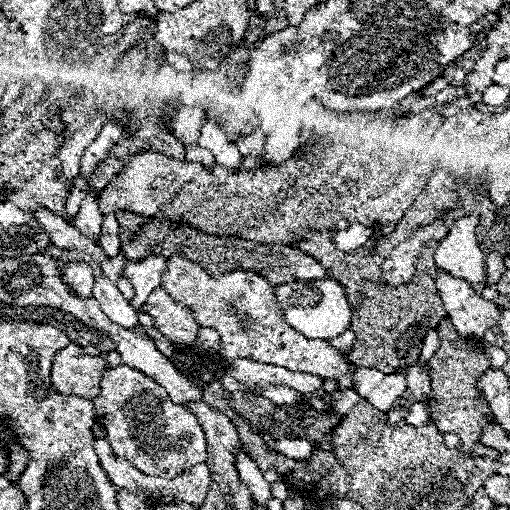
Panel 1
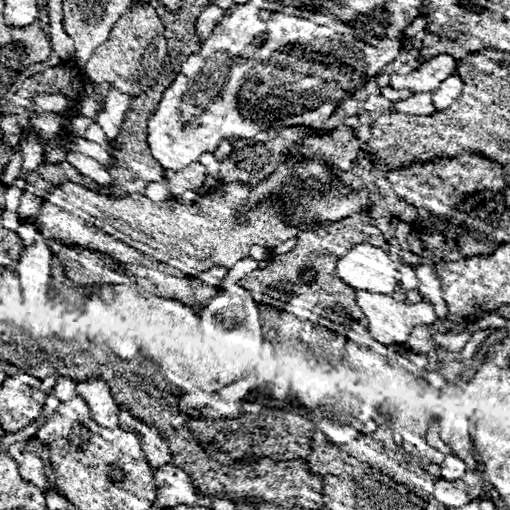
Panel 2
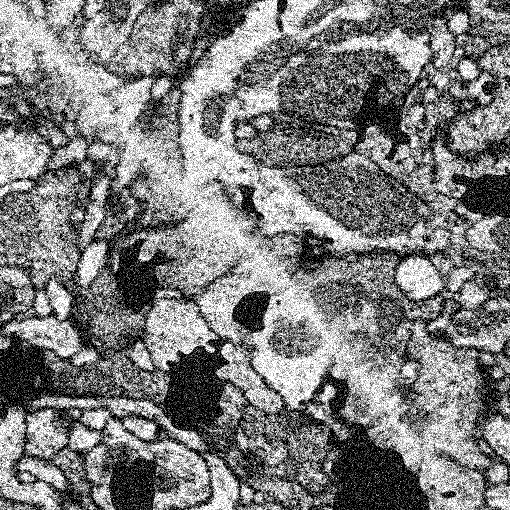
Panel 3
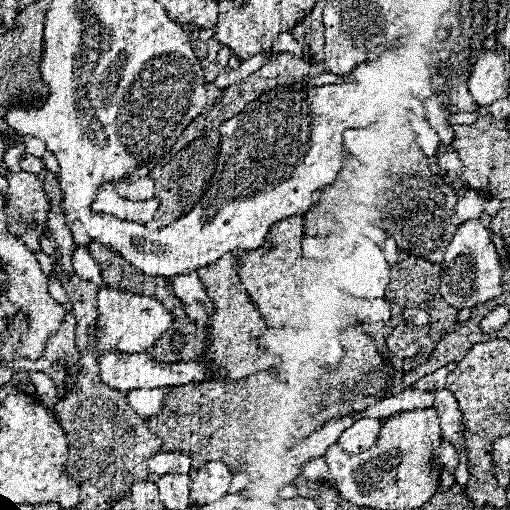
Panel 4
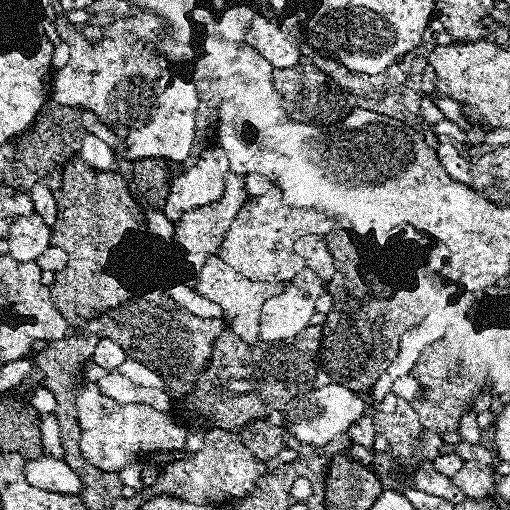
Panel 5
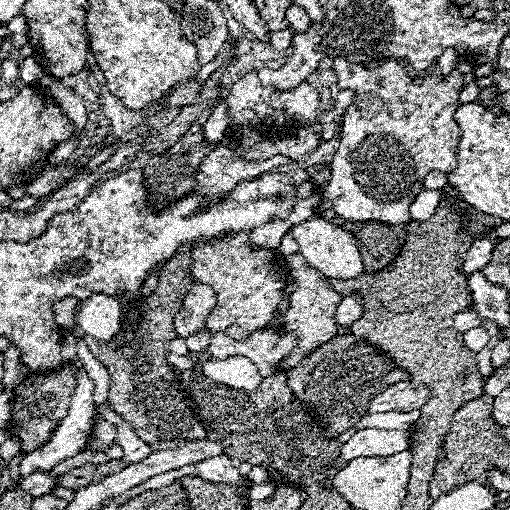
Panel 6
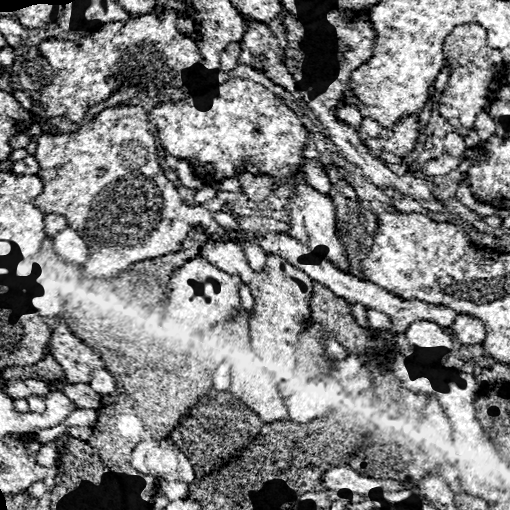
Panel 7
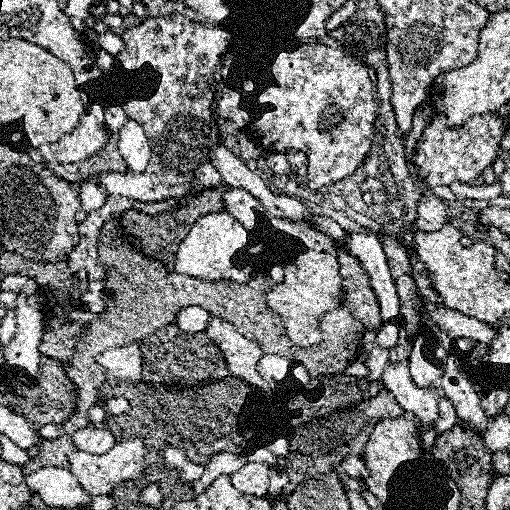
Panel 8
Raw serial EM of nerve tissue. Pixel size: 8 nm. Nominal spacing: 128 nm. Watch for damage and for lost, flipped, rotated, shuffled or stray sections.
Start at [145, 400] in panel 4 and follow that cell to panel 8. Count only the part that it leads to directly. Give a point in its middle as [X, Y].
[136, 151]

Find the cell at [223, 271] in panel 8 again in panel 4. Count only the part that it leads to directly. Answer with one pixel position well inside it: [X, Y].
[189, 289]

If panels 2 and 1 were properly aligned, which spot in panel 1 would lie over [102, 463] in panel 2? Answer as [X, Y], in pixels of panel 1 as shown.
[158, 434]

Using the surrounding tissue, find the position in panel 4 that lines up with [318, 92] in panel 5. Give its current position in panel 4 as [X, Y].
[194, 160]

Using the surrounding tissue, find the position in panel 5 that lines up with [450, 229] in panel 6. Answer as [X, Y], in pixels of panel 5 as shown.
[64, 167]

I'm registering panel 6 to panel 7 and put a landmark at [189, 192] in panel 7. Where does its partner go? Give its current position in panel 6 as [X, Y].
[327, 164]

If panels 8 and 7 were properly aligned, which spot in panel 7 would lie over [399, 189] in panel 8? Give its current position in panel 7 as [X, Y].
[354, 179]

